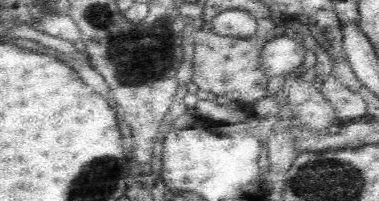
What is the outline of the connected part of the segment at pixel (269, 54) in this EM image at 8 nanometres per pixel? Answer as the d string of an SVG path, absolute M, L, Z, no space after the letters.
M285 35L276 37L262 48L261 66L271 77L287 75L291 71L302 70L306 51L302 42Z

